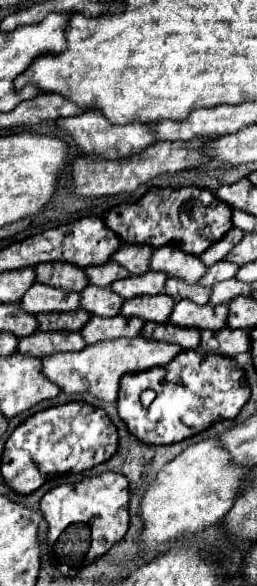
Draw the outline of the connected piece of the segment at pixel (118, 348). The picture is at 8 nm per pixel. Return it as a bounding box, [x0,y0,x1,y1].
[42,335,182,401]

